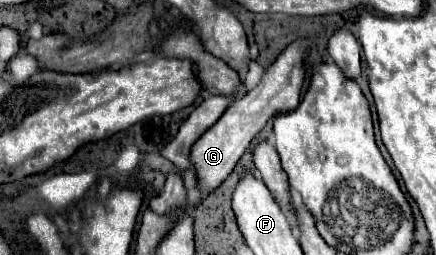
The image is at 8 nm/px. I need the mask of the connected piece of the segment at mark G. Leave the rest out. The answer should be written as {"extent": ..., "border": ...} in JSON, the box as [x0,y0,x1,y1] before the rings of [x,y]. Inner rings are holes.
{"extent":[189,40,307,200],"border":[[[305,40],[293,42],[279,58],[277,62],[263,74],[261,82],[247,92],[243,98],[237,98],[223,116],[193,144],[189,152],[189,160],[193,164],[195,176],[197,176],[197,188],[199,188],[199,200],[211,194],[223,180],[233,172],[235,164],[247,150],[249,142],[261,132],[261,128],[267,124],[267,120],[273,114],[293,110],[299,104],[299,94],[303,86],[303,50],[307,48]]]}

